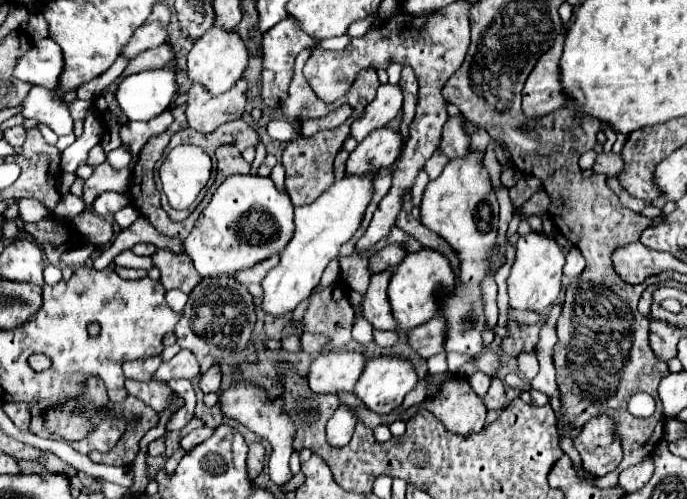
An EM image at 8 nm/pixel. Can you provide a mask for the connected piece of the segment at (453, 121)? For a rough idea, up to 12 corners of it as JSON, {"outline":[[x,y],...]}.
{"outline":[[452,116],[444,124],[440,150],[448,158],[464,158],[470,136],[464,116]]}

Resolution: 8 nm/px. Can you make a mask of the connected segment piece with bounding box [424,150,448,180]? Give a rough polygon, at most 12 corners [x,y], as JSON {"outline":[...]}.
{"outline":[[440,150],[424,164],[430,180],[438,178],[448,158]]}

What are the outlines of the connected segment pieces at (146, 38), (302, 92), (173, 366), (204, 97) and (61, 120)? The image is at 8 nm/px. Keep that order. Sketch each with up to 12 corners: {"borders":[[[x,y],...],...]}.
{"borders":[[[154,4],[124,46],[126,60],[164,44],[168,6]],[[304,49],[294,64],[288,98],[280,106],[286,118],[312,120],[332,112],[322,104],[302,68],[311,50]],[[180,350],[162,362],[154,380],[192,380],[198,376],[198,360],[190,350]],[[246,82],[208,96],[200,84],[188,90],[188,126],[210,134],[240,118]],[[30,88],[22,116],[72,134],[70,112],[52,90]]]}

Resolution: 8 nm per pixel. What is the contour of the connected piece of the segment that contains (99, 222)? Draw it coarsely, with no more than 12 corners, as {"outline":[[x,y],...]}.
{"outline":[[82,212],[72,224],[90,244],[112,238],[112,222]]}

